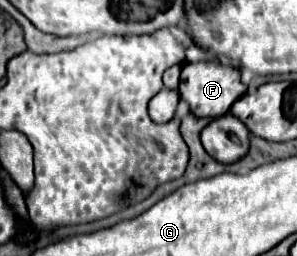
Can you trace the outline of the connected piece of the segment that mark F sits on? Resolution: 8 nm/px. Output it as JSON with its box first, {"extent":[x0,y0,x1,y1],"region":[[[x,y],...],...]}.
{"extent":[181,61,247,119],"region":[[[219,61],[217,63],[185,63],[181,71],[181,99],[189,105],[189,111],[195,117],[209,117],[217,119],[223,113],[229,111],[231,103],[239,99],[247,87],[239,81],[239,69],[233,67],[223,67]]]}

